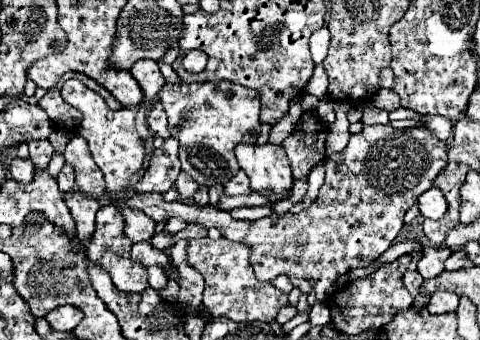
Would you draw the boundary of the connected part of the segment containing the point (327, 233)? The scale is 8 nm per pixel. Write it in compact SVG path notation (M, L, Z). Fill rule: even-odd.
M364 126L360 134L352 134L348 146L332 156L330 160L324 162L326 166L326 180L324 186L320 188L318 200L314 200L306 210L298 214L272 214L268 218L260 218L254 222L248 220L234 220L230 212L216 210L214 206L198 208L198 206L188 206L182 202L166 202L160 194L136 194L132 196L126 204L142 210L146 216L150 216L154 222L160 222L164 218L182 218L184 222L196 222L206 228L218 228L222 236L234 242L242 242L250 246L250 264L254 268L254 274L258 280L268 282L280 274L286 274L290 278L304 278L304 280L314 280L314 294L316 300L324 300L332 288L332 284L338 280L338 276L348 274L354 268L366 268L370 266L398 236L402 228L402 218L410 206L416 204L418 200L418 186L420 190L430 188L430 160L442 168L446 164L446 154L444 150L434 148L446 148L446 142L436 138L428 128L392 128L392 126Z

